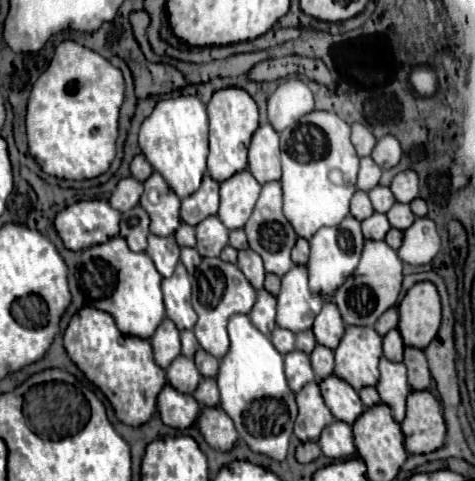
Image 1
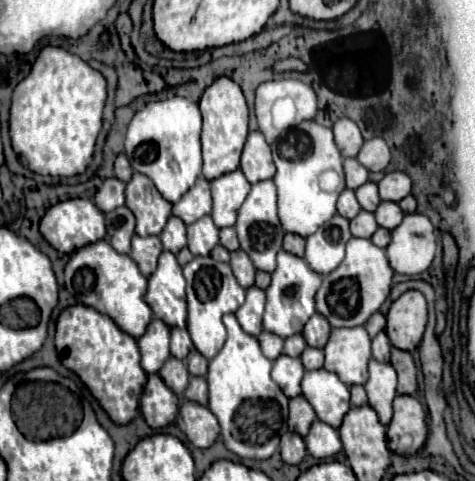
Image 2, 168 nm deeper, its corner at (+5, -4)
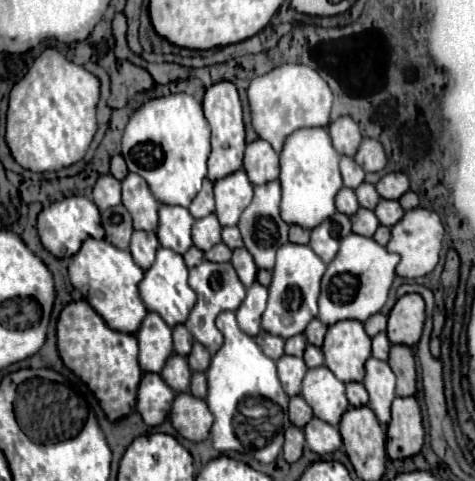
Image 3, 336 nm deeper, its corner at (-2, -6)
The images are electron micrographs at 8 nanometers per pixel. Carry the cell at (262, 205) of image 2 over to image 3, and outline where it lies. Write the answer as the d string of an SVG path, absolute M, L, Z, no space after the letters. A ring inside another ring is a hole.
M277 180L255 186L255 196L253 202L245 208L245 212L239 218L239 230L243 236L243 244L249 250L249 254L255 258L257 268L265 268L265 270L273 270L275 266L275 252L287 242L287 232L289 232L289 224L281 220L279 216L279 202L281 202L281 186Z

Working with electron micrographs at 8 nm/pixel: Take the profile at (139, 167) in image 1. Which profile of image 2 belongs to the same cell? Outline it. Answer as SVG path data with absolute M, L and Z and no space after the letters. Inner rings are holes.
M118 154L114 160L114 176L122 182L128 182L132 178L132 168L130 168L130 162L124 154Z

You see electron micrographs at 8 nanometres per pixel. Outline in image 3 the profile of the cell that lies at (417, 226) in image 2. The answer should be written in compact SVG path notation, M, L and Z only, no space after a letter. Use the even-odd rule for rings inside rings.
M415 208L405 212L405 216L391 228L391 240L387 244L389 252L401 256L401 262L397 264L397 274L403 278L419 278L433 272L433 268L439 262L443 234L445 228L441 224L441 218L435 212L429 212L425 208Z

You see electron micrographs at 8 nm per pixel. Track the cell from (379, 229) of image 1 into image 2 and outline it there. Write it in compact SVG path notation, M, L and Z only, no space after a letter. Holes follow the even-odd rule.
M362 210L356 218L350 220L350 232L352 232L352 236L370 238L376 230L378 230L378 224L376 224L376 218L374 218L372 212Z

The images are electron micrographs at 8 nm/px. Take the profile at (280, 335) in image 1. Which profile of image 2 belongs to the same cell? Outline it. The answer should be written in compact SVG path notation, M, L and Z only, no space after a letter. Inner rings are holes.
M264 330L264 332L258 336L258 342L260 342L262 352L264 352L264 356L266 356L268 360L276 360L276 358L282 354L284 340L282 340L280 336L276 336L276 334L270 334L270 332Z

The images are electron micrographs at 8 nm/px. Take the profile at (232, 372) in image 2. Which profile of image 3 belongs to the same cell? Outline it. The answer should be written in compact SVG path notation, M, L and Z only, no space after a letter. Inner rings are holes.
M221 312L217 316L217 328L223 332L225 344L211 358L211 366L205 372L209 382L205 402L215 418L211 428L213 446L219 452L237 450L249 454L263 464L275 462L283 448L285 430L291 426L287 412L289 396L281 388L275 362L239 328L233 312Z

